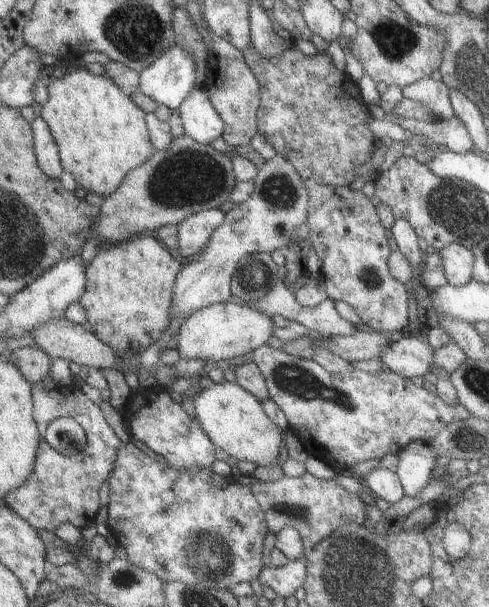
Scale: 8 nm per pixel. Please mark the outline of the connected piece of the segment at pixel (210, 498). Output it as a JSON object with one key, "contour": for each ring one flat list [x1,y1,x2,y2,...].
{"contour":[[132,442,124,443,123,448,120,449,116,469,109,480,110,502,108,511,110,511,111,516,111,527,113,527,115,535,117,535,116,538,119,545,126,549,129,559,135,565,156,573,165,582,181,580,189,585,198,585,205,588,211,586,226,589,227,591,235,587,239,581,251,582,253,577,260,575,261,569,263,569,261,547,263,547,263,539,267,535,267,523,265,523,265,512,263,512,257,500,255,500,255,496,253,496,249,486,239,484,239,482,232,480,231,477,221,476,213,472,212,469,189,468,182,470,172,466,169,462,157,461,147,451,143,451,139,445,135,445]]}

